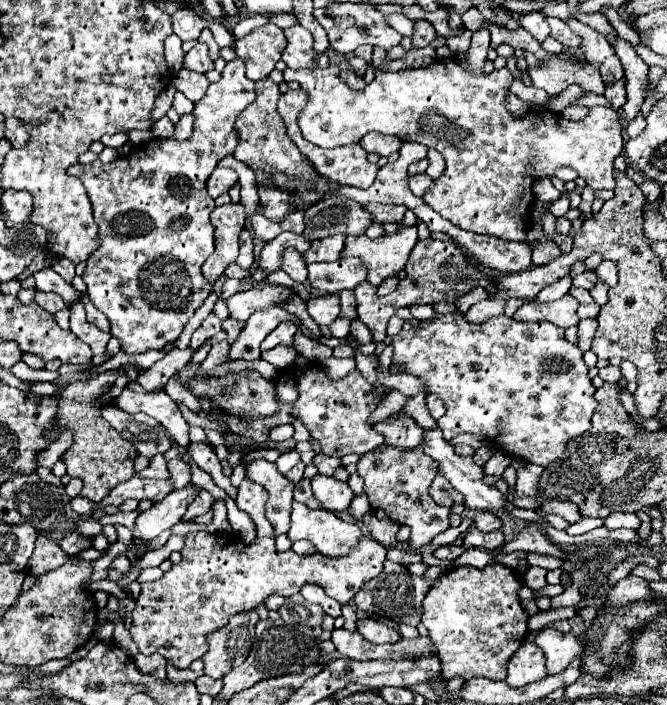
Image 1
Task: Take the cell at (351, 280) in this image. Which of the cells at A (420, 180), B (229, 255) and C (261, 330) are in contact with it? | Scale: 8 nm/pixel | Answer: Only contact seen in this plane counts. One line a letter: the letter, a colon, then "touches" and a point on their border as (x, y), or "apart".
A: apart
B: apart
C: apart

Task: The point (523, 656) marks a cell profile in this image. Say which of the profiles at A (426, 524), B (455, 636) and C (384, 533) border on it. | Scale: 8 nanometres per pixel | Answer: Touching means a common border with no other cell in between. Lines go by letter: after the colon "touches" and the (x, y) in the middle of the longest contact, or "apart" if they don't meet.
A: apart
B: touches (510, 658)
C: apart

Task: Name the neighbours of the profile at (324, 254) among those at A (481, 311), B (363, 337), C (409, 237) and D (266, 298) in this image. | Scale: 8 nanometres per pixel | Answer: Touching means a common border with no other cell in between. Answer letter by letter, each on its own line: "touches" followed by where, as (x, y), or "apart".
A: apart
B: apart
C: touches (342, 248)
D: apart

